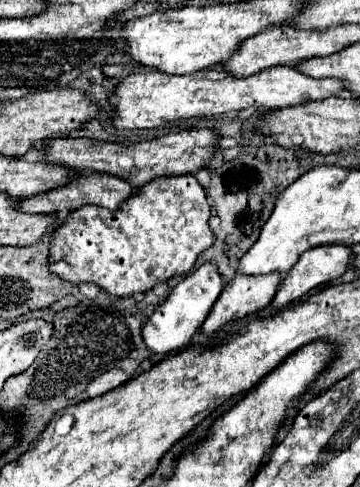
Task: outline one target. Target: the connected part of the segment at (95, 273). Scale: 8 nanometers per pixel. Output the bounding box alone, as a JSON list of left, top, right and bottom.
[50,174,214,298]

